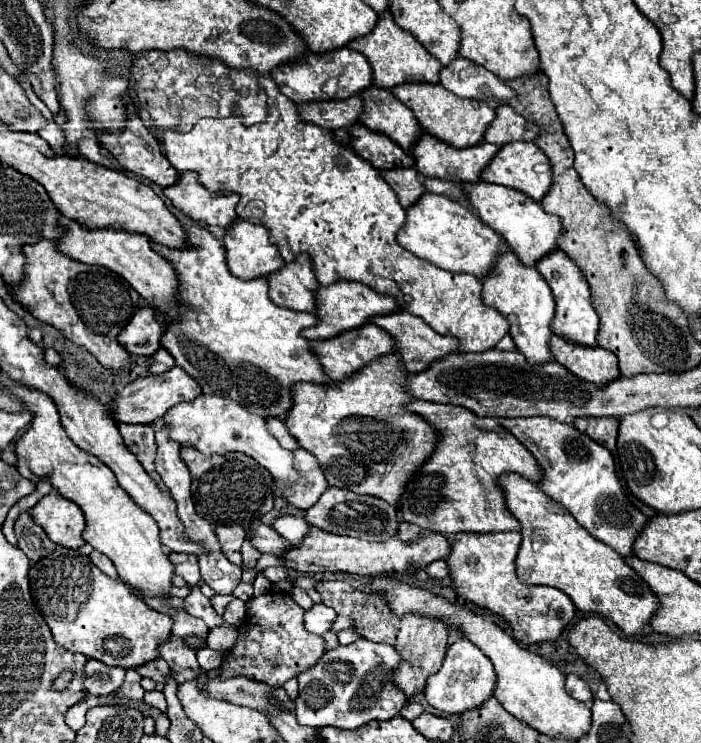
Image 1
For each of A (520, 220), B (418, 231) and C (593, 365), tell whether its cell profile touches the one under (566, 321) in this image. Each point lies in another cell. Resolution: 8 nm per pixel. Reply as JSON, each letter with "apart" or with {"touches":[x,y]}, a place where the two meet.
{"A":{"touches":[546,255]},"B":"apart","C":{"touches":[574,342]}}

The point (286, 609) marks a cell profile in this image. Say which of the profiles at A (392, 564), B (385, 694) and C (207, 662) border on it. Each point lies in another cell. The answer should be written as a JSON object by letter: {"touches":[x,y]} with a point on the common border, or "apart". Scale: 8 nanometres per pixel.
{"A":"apart","B":{"touches":[312,667]},"C":{"touches":[224,661]}}

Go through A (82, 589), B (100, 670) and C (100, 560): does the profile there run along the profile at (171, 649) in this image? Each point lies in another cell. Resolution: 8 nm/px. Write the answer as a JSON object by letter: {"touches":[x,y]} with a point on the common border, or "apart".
{"A":{"touches":[159,644]},"B":"apart","C":"apart"}

